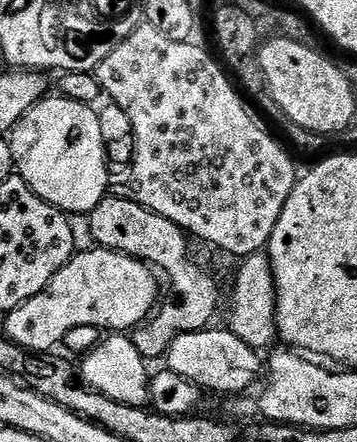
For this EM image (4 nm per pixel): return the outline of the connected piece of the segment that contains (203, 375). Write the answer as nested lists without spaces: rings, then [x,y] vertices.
[[[215,329],[185,330],[179,333],[167,349],[166,369],[177,372],[177,376],[185,376],[185,380],[197,384],[204,392],[212,390],[215,394],[246,395],[250,391],[247,389],[260,381],[265,370],[264,359],[260,351],[245,344],[245,340],[241,340],[231,329]]]

